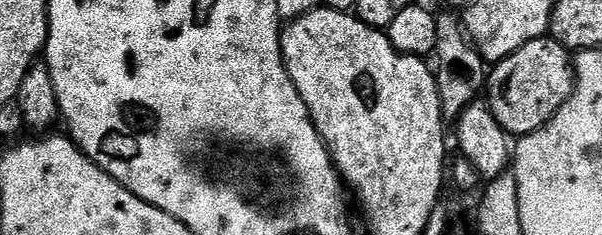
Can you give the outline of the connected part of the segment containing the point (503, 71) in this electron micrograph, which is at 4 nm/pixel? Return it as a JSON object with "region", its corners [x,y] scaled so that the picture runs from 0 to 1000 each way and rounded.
{"region":[[[900,157],[875,174],[855,226],[834,251],[811,306],[809,349],[802,391],[816,481],[822,481],[822,515],[836,532],[847,583],[867,583],[889,566],[899,536],[909,532],[915,498],[937,447],[953,387],[953,238],[932,187],[915,157]]]}

